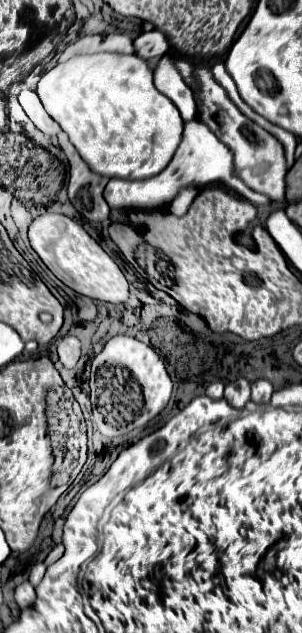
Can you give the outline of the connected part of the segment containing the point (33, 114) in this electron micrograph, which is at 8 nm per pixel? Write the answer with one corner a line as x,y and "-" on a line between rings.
22,89
20,93
20,105
24,107
26,115
32,119
32,123
46,135
58,135
62,131
62,127
46,113
44,105
40,103
36,91
30,89

